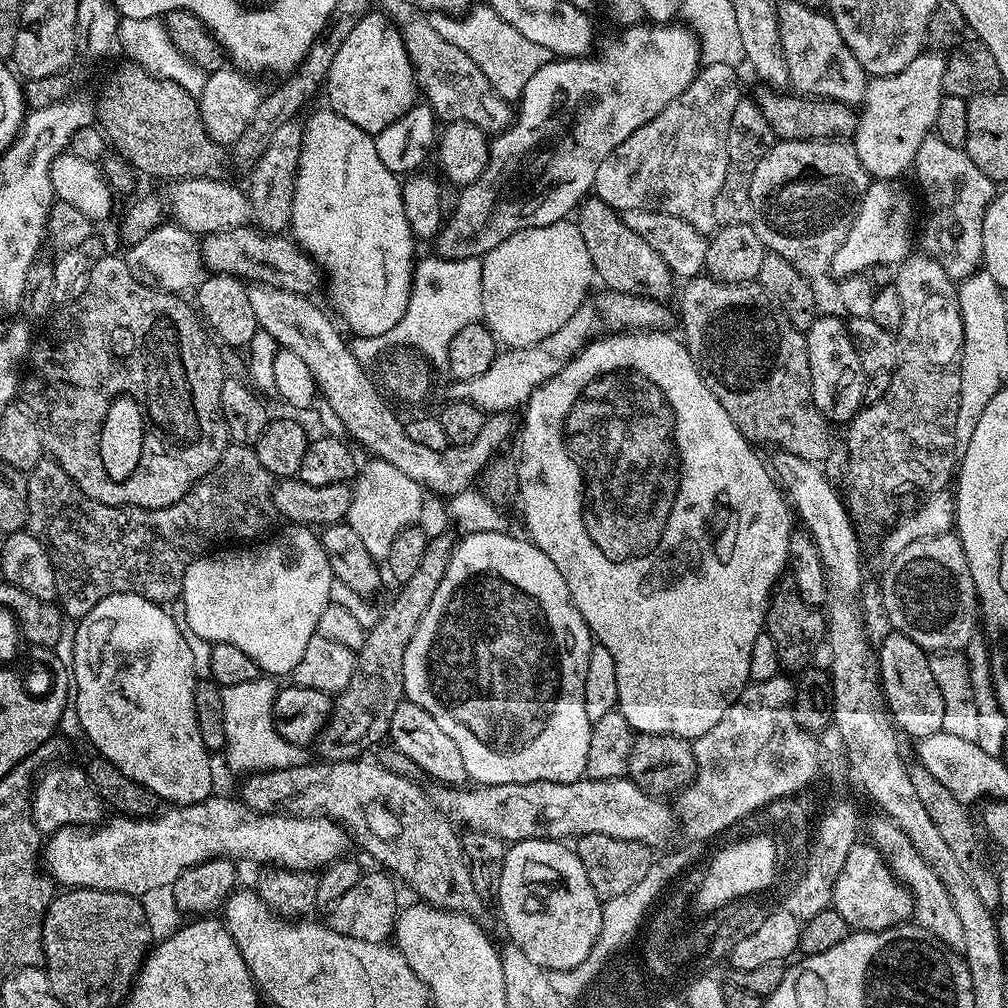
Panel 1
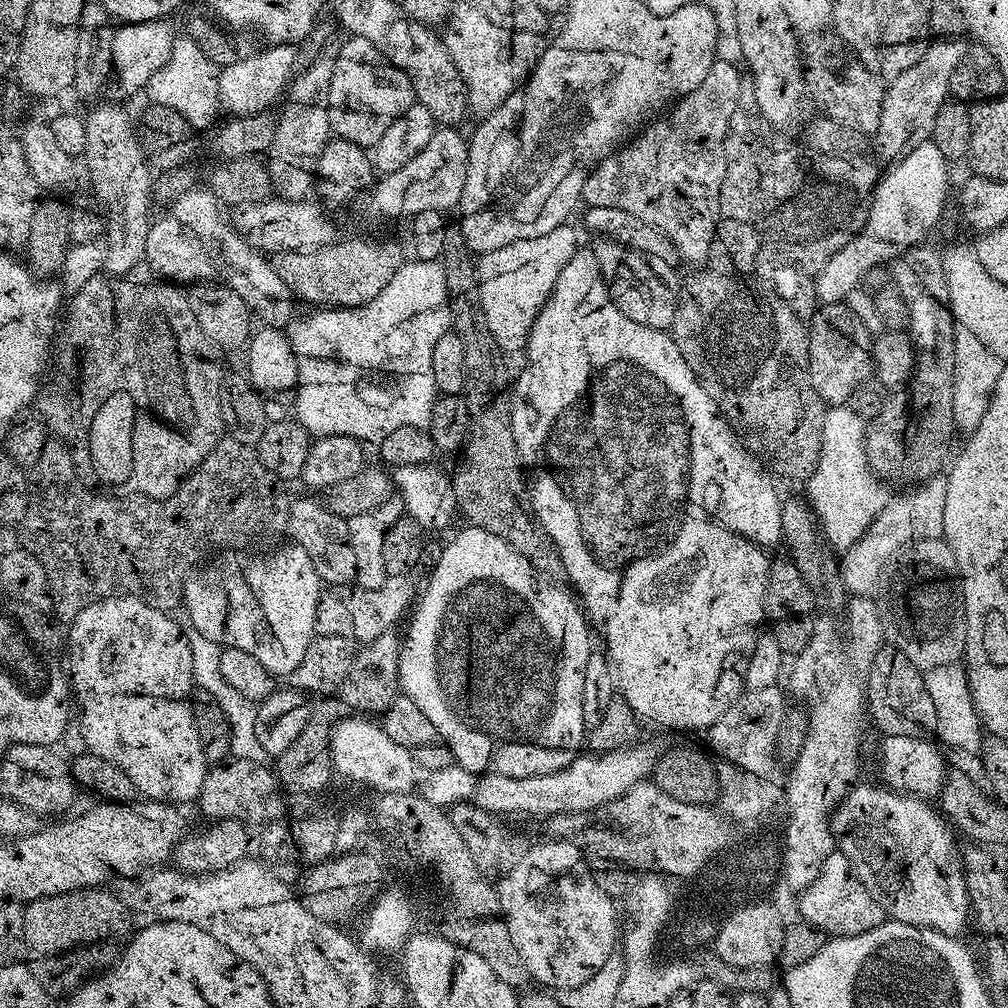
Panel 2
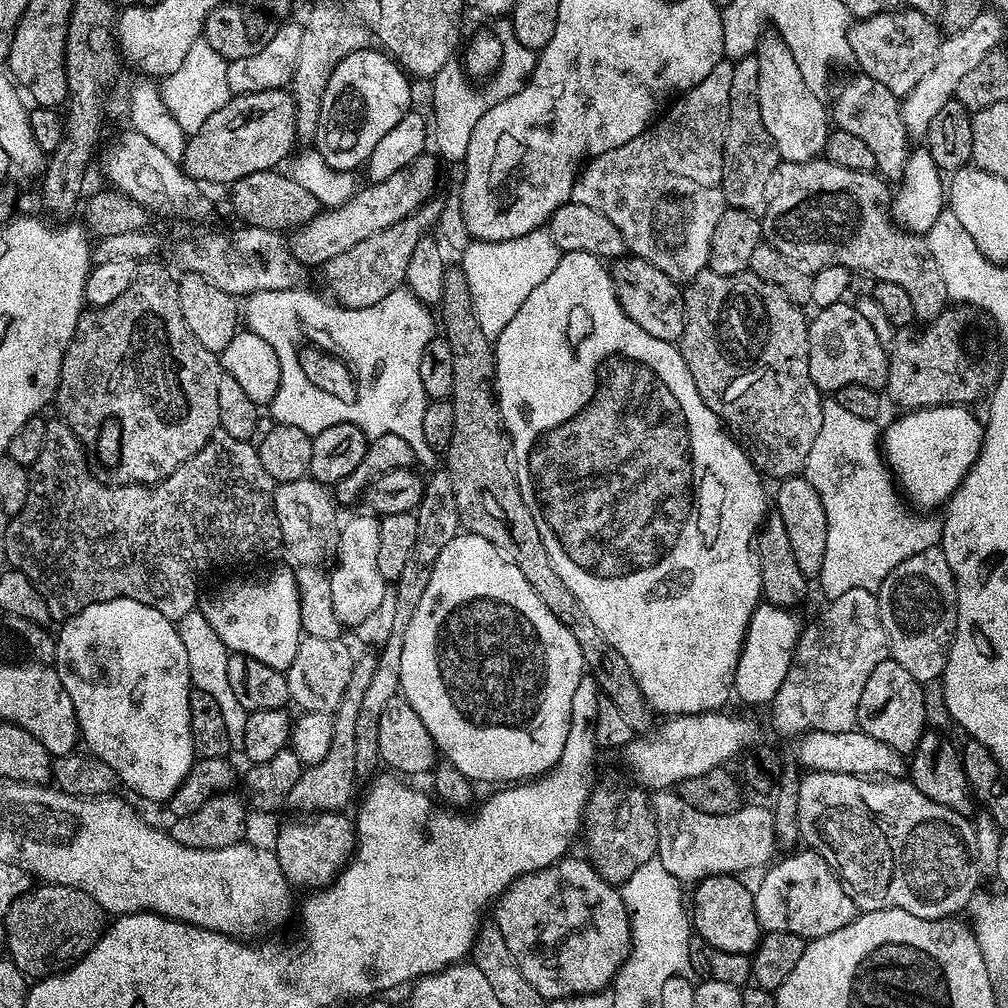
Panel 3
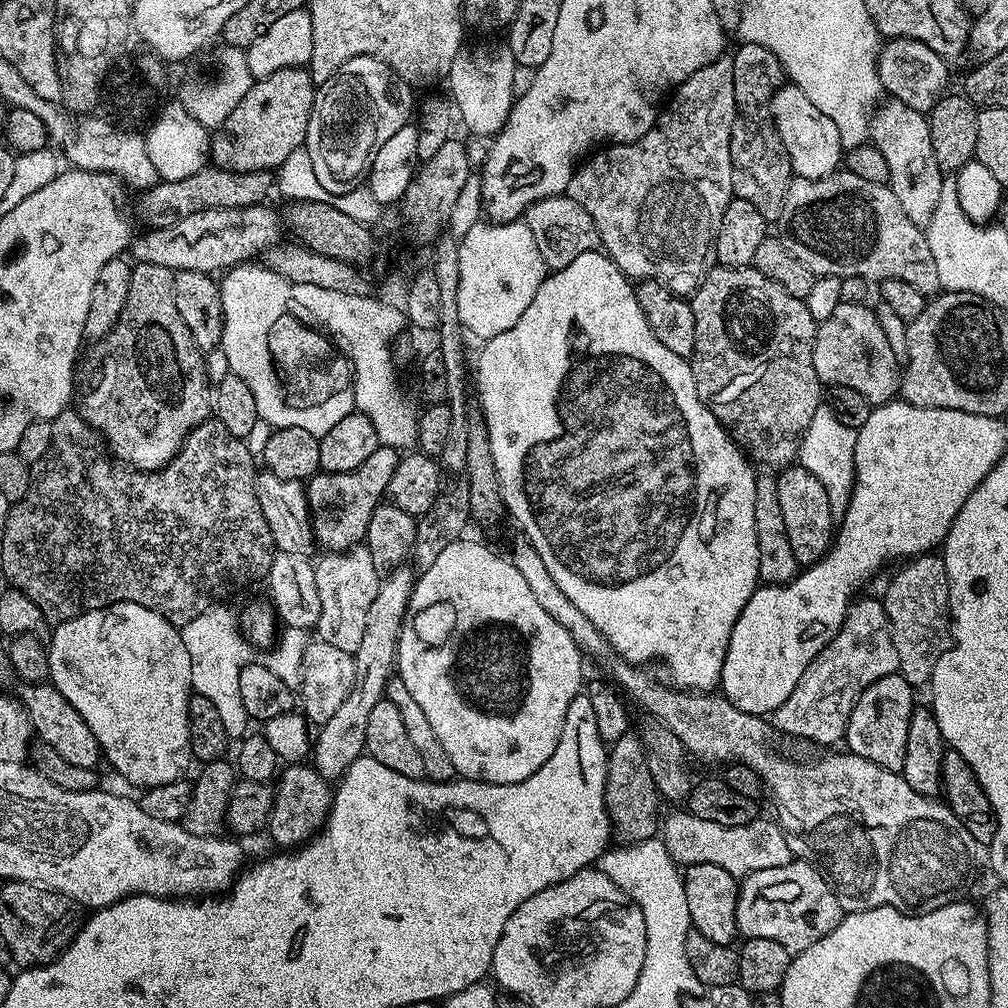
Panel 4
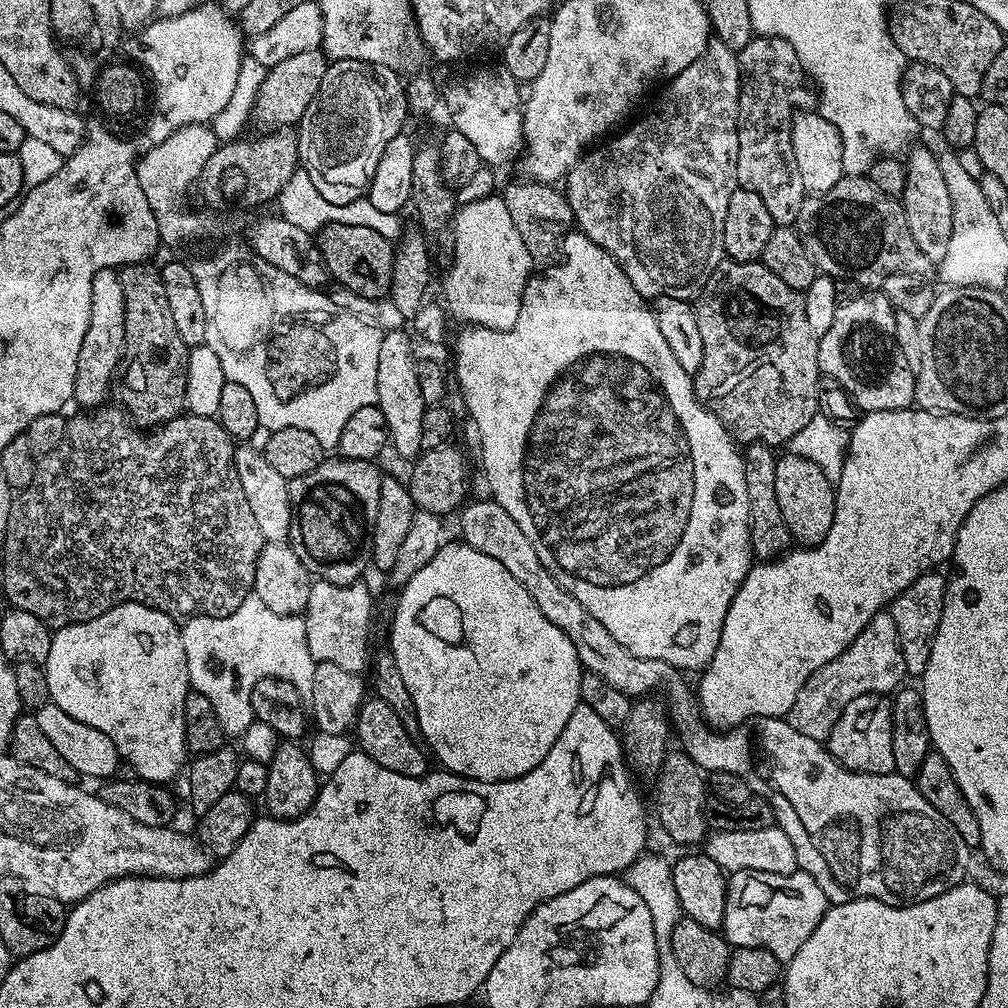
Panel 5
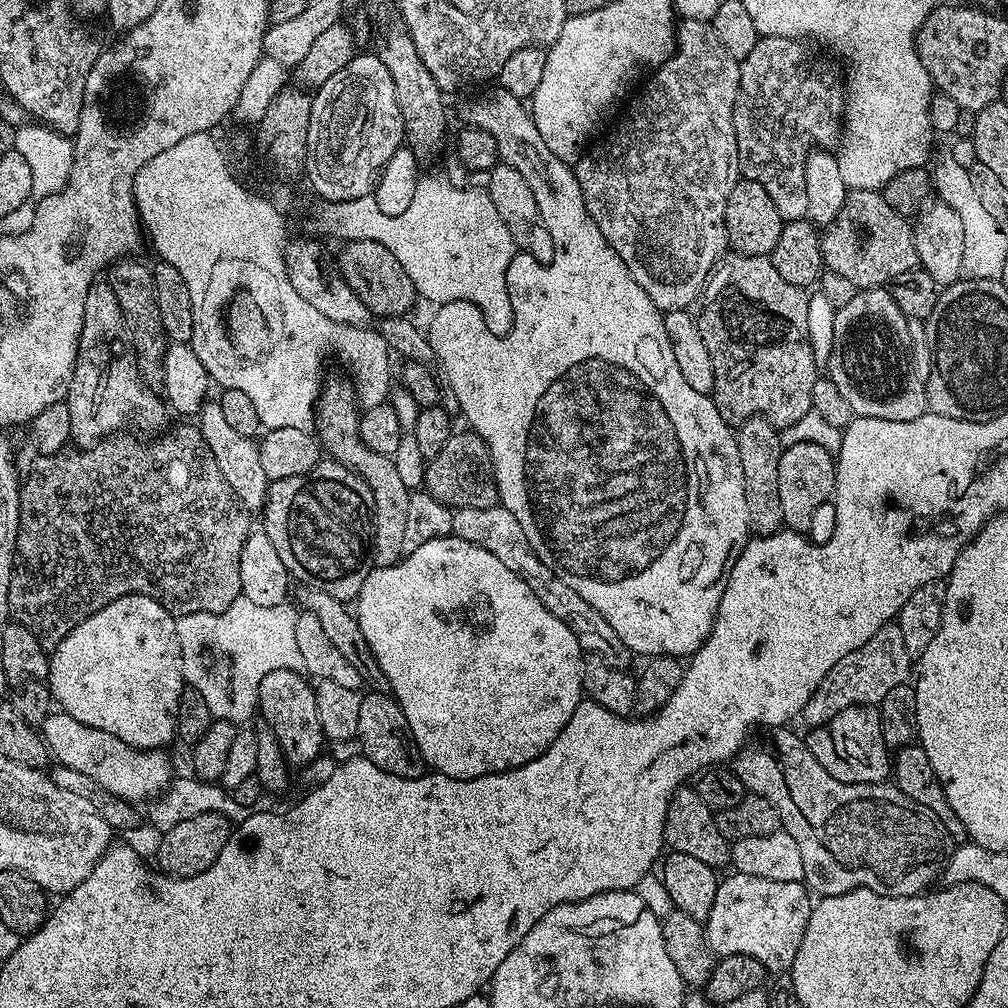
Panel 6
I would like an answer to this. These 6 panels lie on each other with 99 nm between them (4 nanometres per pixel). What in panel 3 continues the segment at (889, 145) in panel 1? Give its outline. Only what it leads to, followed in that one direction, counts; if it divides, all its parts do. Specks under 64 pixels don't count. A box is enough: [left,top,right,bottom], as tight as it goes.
[900,10,1004,137]

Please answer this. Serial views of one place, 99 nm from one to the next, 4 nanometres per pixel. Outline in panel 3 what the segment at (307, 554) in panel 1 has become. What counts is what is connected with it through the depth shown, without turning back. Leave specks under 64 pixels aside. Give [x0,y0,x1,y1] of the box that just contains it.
[202,567,302,673]

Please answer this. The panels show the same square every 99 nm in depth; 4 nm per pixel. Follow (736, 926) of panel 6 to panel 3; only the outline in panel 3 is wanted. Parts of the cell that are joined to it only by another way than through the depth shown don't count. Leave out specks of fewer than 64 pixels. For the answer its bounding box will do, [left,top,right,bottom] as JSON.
[752,851,858,942]

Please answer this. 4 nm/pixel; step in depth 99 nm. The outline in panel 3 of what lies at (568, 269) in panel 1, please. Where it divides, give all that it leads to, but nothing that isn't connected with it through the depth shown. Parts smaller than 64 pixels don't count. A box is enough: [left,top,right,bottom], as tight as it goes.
[458,230,562,338]

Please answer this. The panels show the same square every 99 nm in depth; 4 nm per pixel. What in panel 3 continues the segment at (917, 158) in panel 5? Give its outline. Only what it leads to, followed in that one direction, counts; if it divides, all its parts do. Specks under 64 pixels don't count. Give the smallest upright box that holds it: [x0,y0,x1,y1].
[830,74,910,182]

